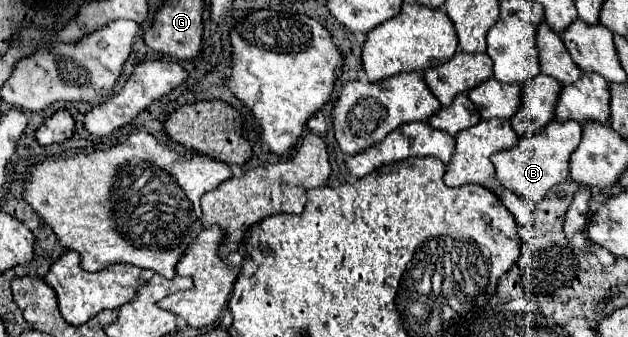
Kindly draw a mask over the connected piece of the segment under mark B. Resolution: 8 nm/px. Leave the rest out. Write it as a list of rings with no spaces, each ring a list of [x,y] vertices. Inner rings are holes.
[[[552,120],[542,132],[520,138],[520,144],[516,144],[512,150],[496,152],[490,156],[490,160],[496,168],[496,178],[500,182],[504,182],[502,184],[504,188],[530,200],[532,204],[538,204],[552,186],[568,180],[568,174],[570,174],[568,160],[580,144],[580,134],[582,134],[582,126],[578,122]]]

